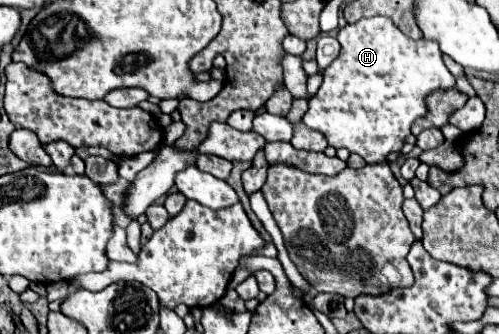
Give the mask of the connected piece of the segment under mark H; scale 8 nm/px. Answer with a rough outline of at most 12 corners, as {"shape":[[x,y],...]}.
{"shape":[[345,25],[301,123],[367,163],[455,87],[435,41]]}

